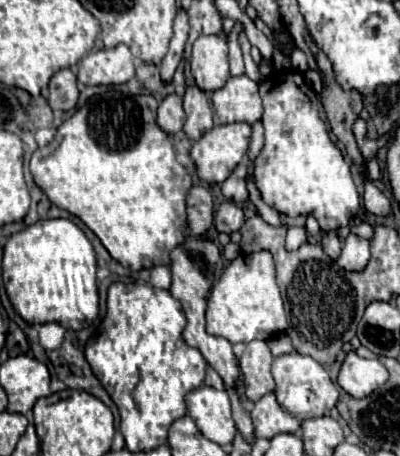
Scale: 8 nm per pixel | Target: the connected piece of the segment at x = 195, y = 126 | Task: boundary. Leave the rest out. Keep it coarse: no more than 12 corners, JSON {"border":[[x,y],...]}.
{"border":[[187,88],[183,132],[199,140],[213,128],[213,112],[203,90]]}

